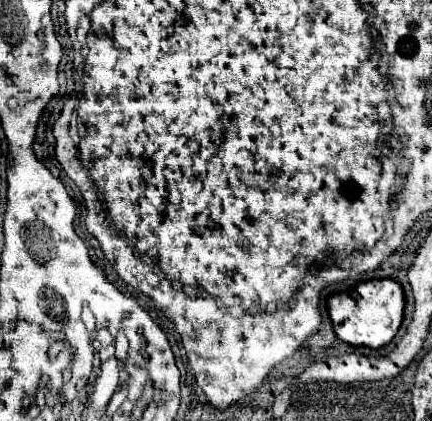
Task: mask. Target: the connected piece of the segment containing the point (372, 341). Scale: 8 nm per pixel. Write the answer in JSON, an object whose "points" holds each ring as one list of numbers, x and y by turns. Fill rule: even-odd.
{"points":[[391,278,369,280,369,282,361,282,351,292,331,296,327,308,333,320,333,330,343,342,377,350,389,344,395,338,397,330,401,328,403,310,405,310,405,292,397,280]]}

